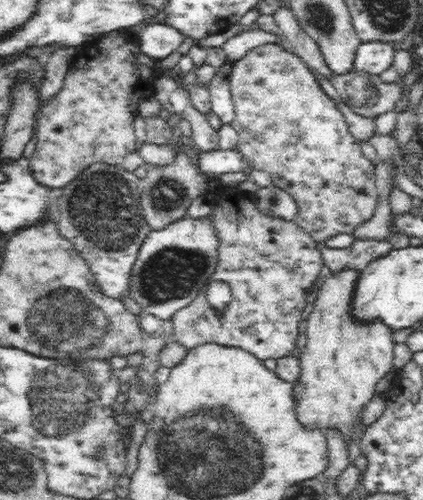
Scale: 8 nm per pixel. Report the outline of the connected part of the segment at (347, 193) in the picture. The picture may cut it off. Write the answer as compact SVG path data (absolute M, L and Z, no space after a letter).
M279 41L273 44L263 44L253 48L244 58L230 63L231 70L228 76L229 89L231 89L231 96L233 97L233 107L235 109L234 119L231 122L231 126L238 132L238 145L236 150L245 158L245 161L249 162L249 166L253 170L258 170L267 173L271 178L272 182L285 190L287 194L291 194L299 207L299 214L295 216L295 221L303 227L307 233L317 241L326 241L336 234L352 234L352 232L366 220L369 220L373 216L373 212L376 209L376 202L378 197L378 191L376 186L376 173L375 164L371 160L367 160L361 151L359 140L352 135L352 131L349 130L348 122L346 121L345 115L342 112L333 112L331 116L325 114L325 106L333 106L335 104L332 98L327 96L321 88L321 84L317 82L315 74L311 74L311 70L307 68L307 64L297 55L291 54L284 50L279 44Z

